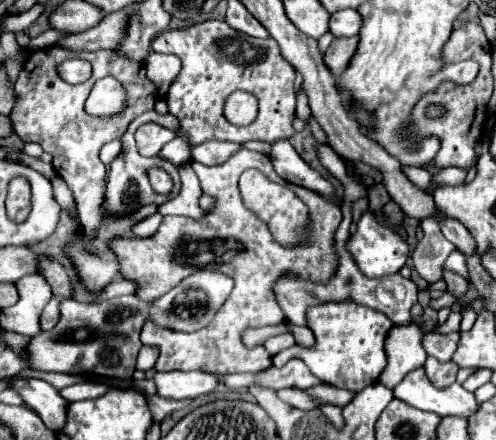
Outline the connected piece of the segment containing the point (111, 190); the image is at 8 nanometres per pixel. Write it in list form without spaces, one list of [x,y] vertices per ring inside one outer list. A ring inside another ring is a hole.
[[[145,112],[145,114],[137,116],[137,118],[129,124],[127,132],[125,132],[123,138],[121,138],[121,142],[123,142],[123,150],[121,150],[119,158],[111,164],[111,170],[109,170],[109,176],[107,176],[107,188],[105,188],[103,204],[101,204],[101,208],[103,208],[103,212],[105,212],[107,216],[123,218],[123,216],[129,216],[131,212],[135,212],[137,208],[141,208],[141,206],[145,206],[145,204],[161,204],[161,200],[167,202],[167,198],[173,198],[173,196],[179,192],[179,188],[181,188],[181,180],[179,180],[179,172],[177,172],[179,168],[177,168],[175,164],[171,164],[169,160],[161,160],[159,156],[155,156],[155,158],[147,158],[147,156],[141,156],[141,154],[137,152],[133,134],[135,134],[135,130],[137,130],[141,124],[145,124],[145,122],[157,122],[157,124],[161,124],[161,126],[173,128],[175,132],[177,132],[177,128],[179,128],[175,116],[171,116],[171,114],[161,116],[161,114],[157,114],[157,112]],[[153,164],[165,168],[165,170],[169,172],[169,176],[173,178],[175,186],[173,186],[173,192],[171,192],[169,196],[161,196],[161,194],[157,194],[157,192],[151,188],[151,184],[147,184],[147,174],[145,174],[145,170],[147,170],[149,166],[153,166]]]

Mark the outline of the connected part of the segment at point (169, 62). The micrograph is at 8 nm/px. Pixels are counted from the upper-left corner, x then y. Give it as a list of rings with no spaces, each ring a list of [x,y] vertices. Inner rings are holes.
[[[151,52],[145,60],[147,66],[147,76],[153,80],[153,84],[159,88],[159,94],[165,98],[169,92],[169,84],[173,78],[177,78],[177,72],[181,72],[181,60],[173,54],[157,54]]]

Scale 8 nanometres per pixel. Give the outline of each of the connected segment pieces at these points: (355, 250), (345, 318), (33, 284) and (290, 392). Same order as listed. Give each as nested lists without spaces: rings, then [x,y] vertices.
[[[371,210],[363,212],[359,222],[357,222],[357,234],[351,236],[349,240],[349,250],[355,256],[361,272],[369,278],[377,278],[377,276],[387,276],[387,274],[395,274],[399,272],[409,258],[409,244],[407,240],[389,224],[381,224],[379,216],[373,214]]]
[[[331,302],[309,308],[307,320],[317,340],[315,346],[291,346],[287,350],[281,350],[273,356],[273,366],[285,366],[291,358],[301,358],[319,380],[323,380],[325,384],[333,384],[337,388],[347,388],[355,394],[379,380],[387,364],[383,340],[393,326],[393,322],[383,312],[357,306],[353,302]]]
[[[25,276],[17,282],[19,302],[1,312],[1,328],[17,334],[35,336],[39,328],[39,316],[45,304],[51,300],[51,288],[41,276]]]
[[[298,388],[281,389],[276,392],[277,396],[289,405],[302,410],[313,410],[321,404],[311,399],[304,390]]]

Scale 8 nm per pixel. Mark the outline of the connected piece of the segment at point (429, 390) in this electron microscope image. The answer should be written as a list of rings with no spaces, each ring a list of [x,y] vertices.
[[[424,368],[411,370],[395,388],[395,398],[413,404],[419,410],[435,412],[439,416],[461,416],[469,418],[473,412],[477,412],[479,402],[475,400],[473,392],[467,392],[461,384],[451,384],[445,390],[435,388],[427,376]]]

